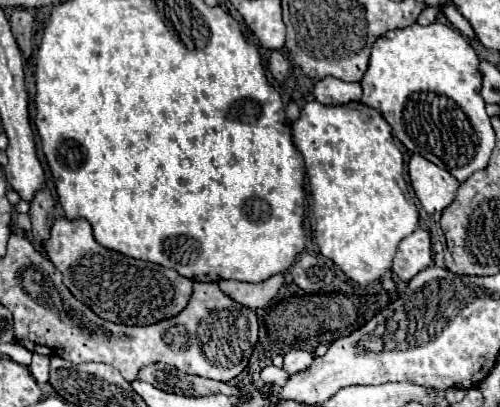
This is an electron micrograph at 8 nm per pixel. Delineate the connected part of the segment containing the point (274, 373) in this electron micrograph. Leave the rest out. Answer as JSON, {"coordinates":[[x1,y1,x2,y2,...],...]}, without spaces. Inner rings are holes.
{"coordinates":[[271,364,271,366,263,368,261,378,263,378,265,384,271,384,271,386,277,386,277,388,283,388,283,386,289,382,291,374,289,374,285,368,277,368,277,366]]}

